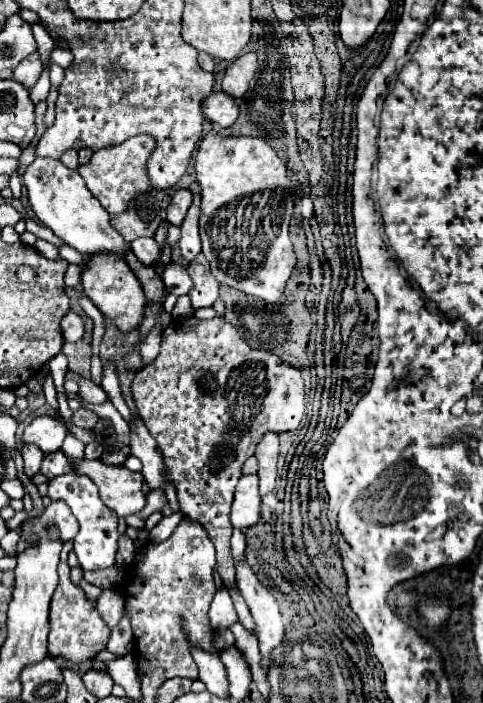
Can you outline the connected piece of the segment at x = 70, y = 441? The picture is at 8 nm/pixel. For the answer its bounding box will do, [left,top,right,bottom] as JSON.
[62,432,84,460]

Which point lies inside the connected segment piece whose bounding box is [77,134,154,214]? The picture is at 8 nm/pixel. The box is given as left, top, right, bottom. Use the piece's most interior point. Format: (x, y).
(115, 175)

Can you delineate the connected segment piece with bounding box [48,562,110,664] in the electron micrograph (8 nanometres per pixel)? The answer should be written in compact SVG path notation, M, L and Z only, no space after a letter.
M60 562L58 566L60 582L50 602L50 634L48 634L48 652L56 658L66 658L70 662L84 662L94 658L98 650L106 646L110 630L98 616L98 612L92 608L90 602L86 602L84 592L70 582L70 566L66 562Z

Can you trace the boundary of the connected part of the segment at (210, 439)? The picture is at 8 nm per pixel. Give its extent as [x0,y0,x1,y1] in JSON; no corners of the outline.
[132,318,304,632]

